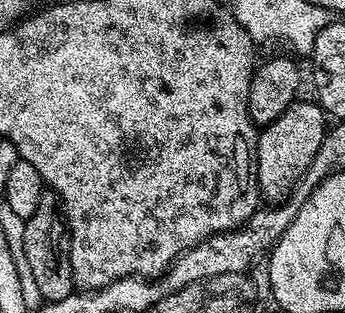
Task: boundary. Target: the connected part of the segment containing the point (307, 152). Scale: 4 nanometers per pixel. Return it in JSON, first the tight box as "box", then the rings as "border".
{"box":[256,98,326,200],"border":[[[297,98],[276,120],[259,129],[256,141],[256,182],[261,193],[280,200],[300,183],[326,131],[324,112],[312,100]]]}

